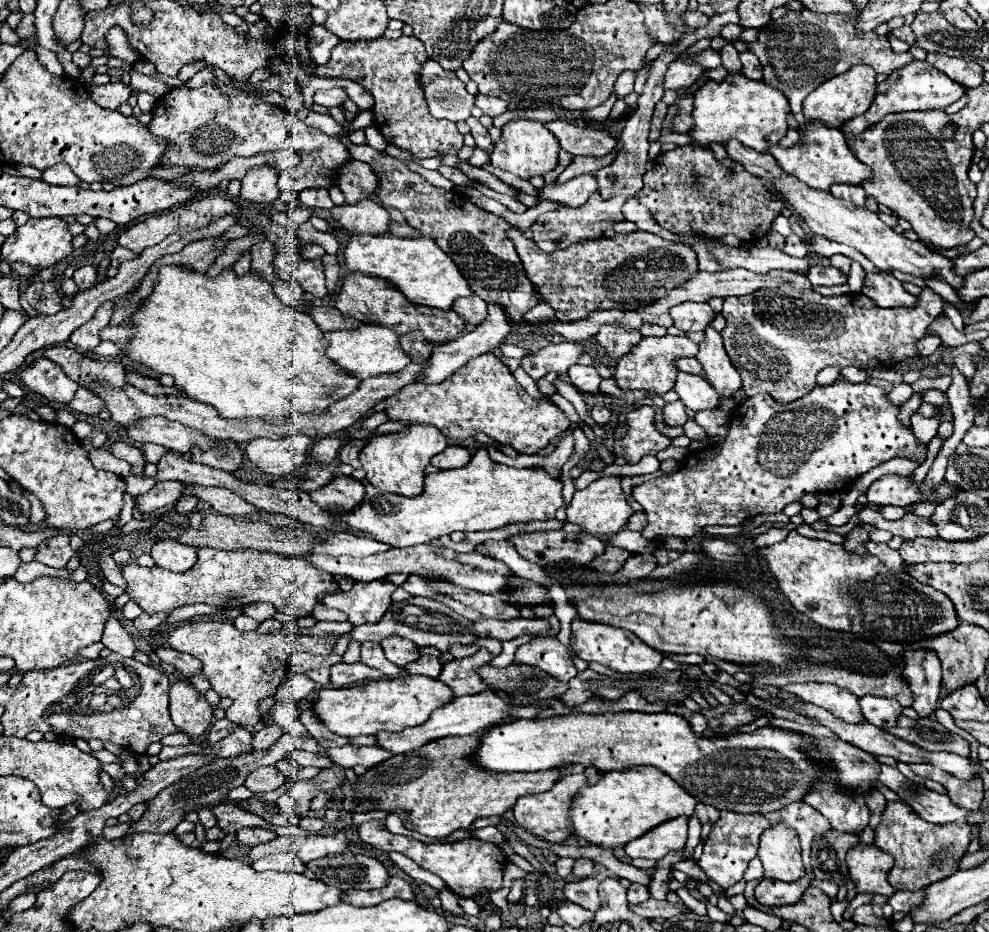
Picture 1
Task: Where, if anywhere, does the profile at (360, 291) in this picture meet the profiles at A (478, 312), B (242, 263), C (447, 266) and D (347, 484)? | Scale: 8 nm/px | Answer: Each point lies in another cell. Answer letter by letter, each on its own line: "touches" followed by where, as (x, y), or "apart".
A: touches (460, 316)
B: apart
C: touches (397, 291)
D: apart

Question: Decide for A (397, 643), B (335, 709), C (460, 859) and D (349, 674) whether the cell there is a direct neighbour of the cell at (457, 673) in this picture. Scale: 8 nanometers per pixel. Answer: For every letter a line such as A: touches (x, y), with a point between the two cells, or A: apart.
A: apart
B: touches (447, 685)
C: apart
D: apart

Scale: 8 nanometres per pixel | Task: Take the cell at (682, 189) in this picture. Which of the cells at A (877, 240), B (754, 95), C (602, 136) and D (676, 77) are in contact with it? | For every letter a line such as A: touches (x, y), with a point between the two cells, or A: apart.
A: touches (780, 196)
B: touches (699, 148)
C: apart
D: apart

